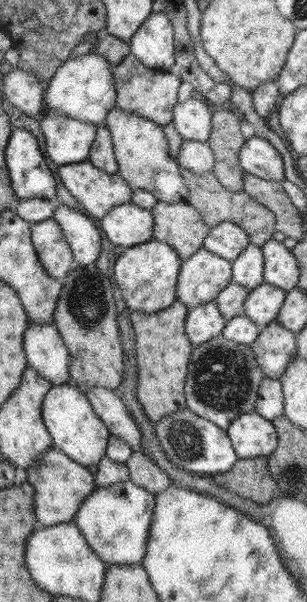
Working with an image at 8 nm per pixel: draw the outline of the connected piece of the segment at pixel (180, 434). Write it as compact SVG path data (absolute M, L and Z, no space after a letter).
M188 408L162 417L155 423L155 431L161 449L172 464L198 474L220 474L228 472L239 459L226 430L194 414Z

